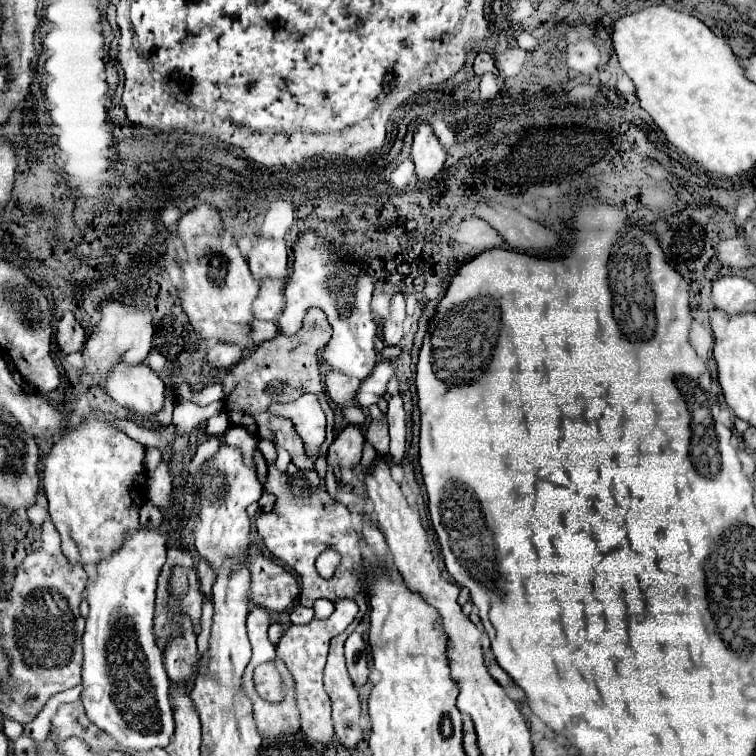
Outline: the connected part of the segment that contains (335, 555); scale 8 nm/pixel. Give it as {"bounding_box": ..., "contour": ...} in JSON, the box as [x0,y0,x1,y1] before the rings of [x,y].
{"bounding_box":[315,548,340,579],"contour":[[[327,548],[327,550],[323,551],[315,564],[319,575],[324,579],[331,578],[340,563],[340,559],[339,553],[333,548]]]}

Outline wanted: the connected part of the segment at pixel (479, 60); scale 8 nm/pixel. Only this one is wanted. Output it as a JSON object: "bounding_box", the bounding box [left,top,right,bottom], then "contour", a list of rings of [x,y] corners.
{"bounding_box":[473,52,499,76],"contour":[[[479,52],[477,54],[477,58],[475,58],[475,64],[473,64],[473,70],[475,70],[475,74],[477,76],[483,76],[483,74],[487,74],[487,72],[491,72],[491,74],[499,74],[497,72],[497,68],[495,68],[495,60],[493,60],[493,54],[489,54],[489,52]]]}

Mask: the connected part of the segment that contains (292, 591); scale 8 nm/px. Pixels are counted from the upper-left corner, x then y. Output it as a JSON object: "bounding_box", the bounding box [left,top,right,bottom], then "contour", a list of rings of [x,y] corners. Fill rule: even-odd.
{"bounding_box":[249,546,299,612],"contour":[[[253,546],[251,550],[251,594],[249,600],[271,612],[287,610],[299,596],[297,582],[283,566],[267,560]]]}

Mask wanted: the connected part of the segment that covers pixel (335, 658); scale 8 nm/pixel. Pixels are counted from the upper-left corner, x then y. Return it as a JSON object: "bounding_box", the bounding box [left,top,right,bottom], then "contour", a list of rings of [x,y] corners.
{"bounding_box":[325,632,363,750],"contour":[[[343,632],[341,636],[331,640],[331,648],[329,648],[329,656],[327,656],[327,664],[325,664],[325,692],[331,698],[331,706],[333,706],[333,722],[335,722],[335,734],[339,738],[339,742],[347,748],[353,750],[357,748],[357,744],[363,740],[363,724],[361,724],[361,700],[359,694],[355,690],[355,684],[351,682],[347,668],[345,668],[345,656],[343,656],[343,642],[347,638],[349,632]]]}

